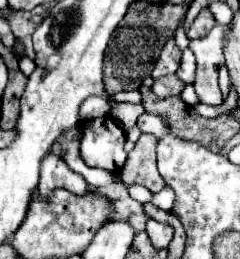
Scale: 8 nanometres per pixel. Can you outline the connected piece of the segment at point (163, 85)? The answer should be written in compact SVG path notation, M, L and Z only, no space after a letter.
M174 74L172 76L164 76L164 78L158 78L152 86L152 92L158 96L158 98L170 98L170 96L178 96L184 88L184 82L178 80Z

